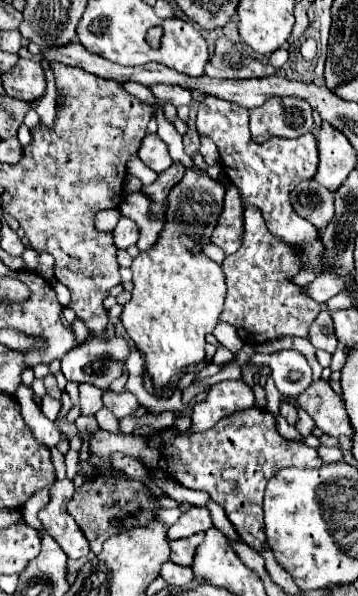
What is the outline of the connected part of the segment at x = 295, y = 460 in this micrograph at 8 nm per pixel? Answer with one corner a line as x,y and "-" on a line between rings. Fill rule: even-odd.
249,408
225,416
213,428
197,434
179,432
175,428
161,430
153,436
133,436
133,434
111,434
105,430
97,430
89,442
91,460
79,464
79,472
91,480
97,476
97,468
111,468
109,456
113,452
123,452
141,460
151,472
167,472
179,484
191,490
203,490
217,502
227,518
231,520
233,528
237,530
239,538
251,546
255,552
269,550
265,538
265,522
263,522
263,492
269,478
287,466
297,468
319,468
323,460
319,458
317,450
305,446
303,442
285,440
277,432
275,416
267,410

